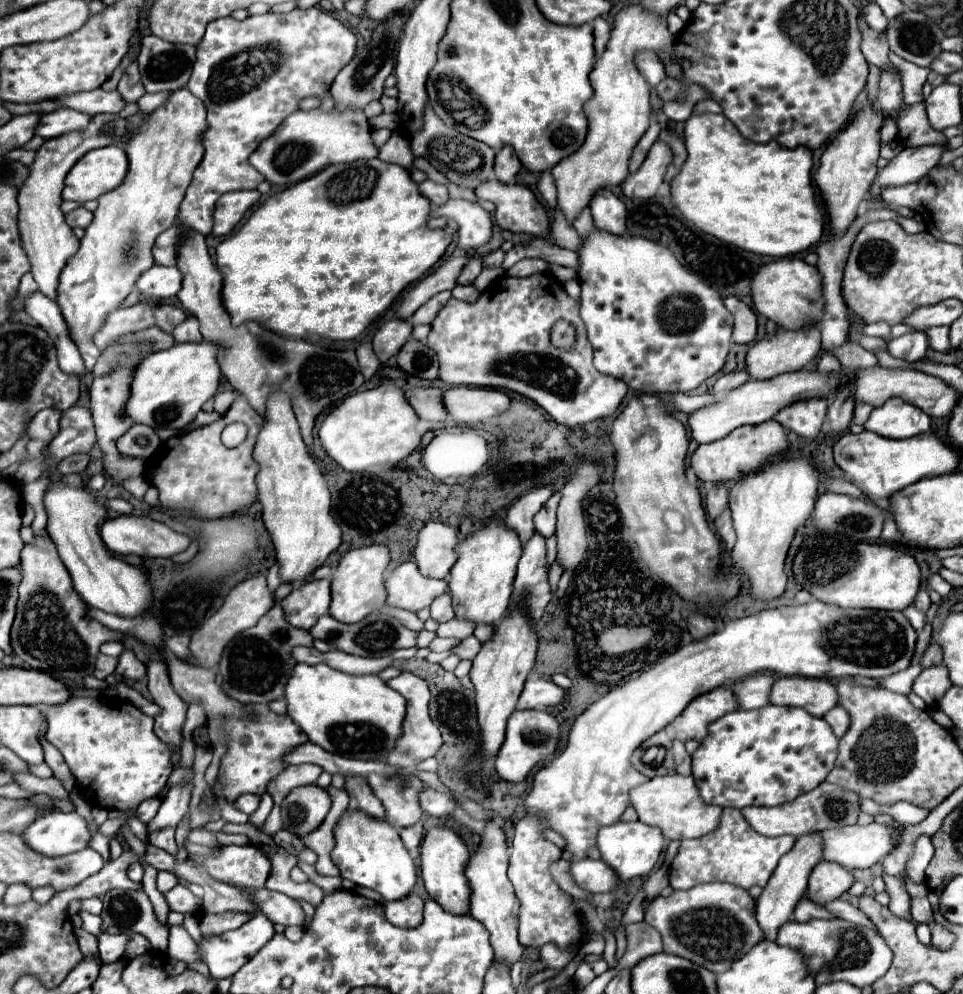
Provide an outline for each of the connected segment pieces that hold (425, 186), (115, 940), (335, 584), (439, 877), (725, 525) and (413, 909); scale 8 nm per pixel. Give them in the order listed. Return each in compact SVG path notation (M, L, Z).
M425 180L425 182L419 184L419 190L425 192L425 196L431 200L433 206L443 206L443 204L449 200L449 190L447 190L447 186L443 186L443 184Z
M101 934L99 936L99 958L101 958L101 962L103 964L117 962L123 956L129 938L131 938L129 934L117 934L117 936Z
M369 546L369 548L357 548L347 552L331 578L331 606L329 616L333 616L339 622L353 624L357 620L363 620L369 612L375 612L385 602L385 588L383 588L383 572L389 564L389 550L385 546Z
M437 826L425 834L425 838L421 842L421 878L425 882L429 896L437 904L441 904L443 910L447 910L451 914L467 914L467 910L469 910L471 890L469 890L467 878L463 874L467 860L469 860L469 850L453 828Z
M727 508L721 516L717 516L717 518L713 520L713 524L715 524L717 534L719 534L721 540L725 542L725 548L731 550L733 544L735 544L735 540L737 540L737 536L735 536L735 530L733 530L733 520L731 520L731 512L729 512L729 508Z
M413 892L405 900L387 902L385 916L393 926L417 928L423 922L423 900L419 898L417 892Z

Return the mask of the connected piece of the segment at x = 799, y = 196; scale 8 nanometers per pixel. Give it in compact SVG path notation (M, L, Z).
M691 114L685 122L685 146L687 162L671 182L671 200L699 230L737 248L773 258L801 254L819 244L825 220L811 184L813 160L809 148L797 146L789 150L775 140L767 144L753 142L743 138L731 120L717 114Z

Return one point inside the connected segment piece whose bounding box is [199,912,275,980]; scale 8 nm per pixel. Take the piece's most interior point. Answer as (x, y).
(226, 954)

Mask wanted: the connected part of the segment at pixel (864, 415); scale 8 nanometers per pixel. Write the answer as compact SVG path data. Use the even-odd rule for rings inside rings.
M855 404L853 422L855 424L865 424L867 418L869 418L869 414L871 414L871 410L873 410L873 406L869 406L869 404Z

